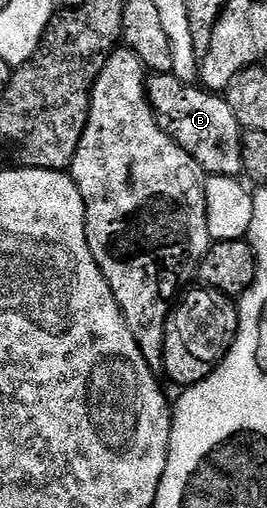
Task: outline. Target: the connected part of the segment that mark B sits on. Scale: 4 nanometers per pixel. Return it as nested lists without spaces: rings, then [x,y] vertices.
[[[152,74],[147,81],[147,99],[163,132],[181,145],[181,149],[185,149],[185,153],[189,153],[189,157],[193,157],[208,176],[224,175],[234,179],[243,175],[241,149],[244,128],[240,127],[222,94],[195,83],[186,83],[172,74]]]

